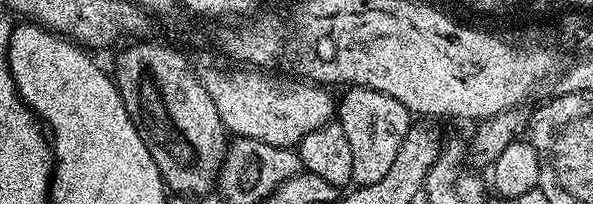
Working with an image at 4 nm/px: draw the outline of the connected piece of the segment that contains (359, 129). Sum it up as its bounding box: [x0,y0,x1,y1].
[335,87,411,186]

